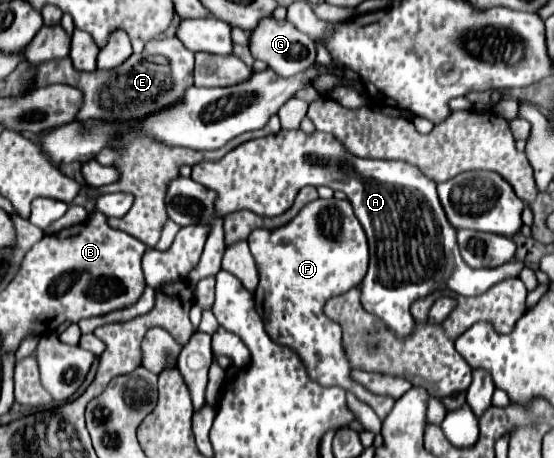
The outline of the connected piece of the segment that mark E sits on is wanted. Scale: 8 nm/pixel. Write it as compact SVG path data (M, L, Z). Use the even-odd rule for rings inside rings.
M177 37L153 39L145 43L141 53L133 53L125 63L117 65L117 69L95 69L93 73L73 69L69 57L63 57L61 61L41 65L41 69L35 71L35 85L31 89L55 83L71 85L83 93L83 105L75 121L127 121L129 117L145 117L145 113L153 113L153 109L173 105L173 101L193 85L193 53L185 49Z

